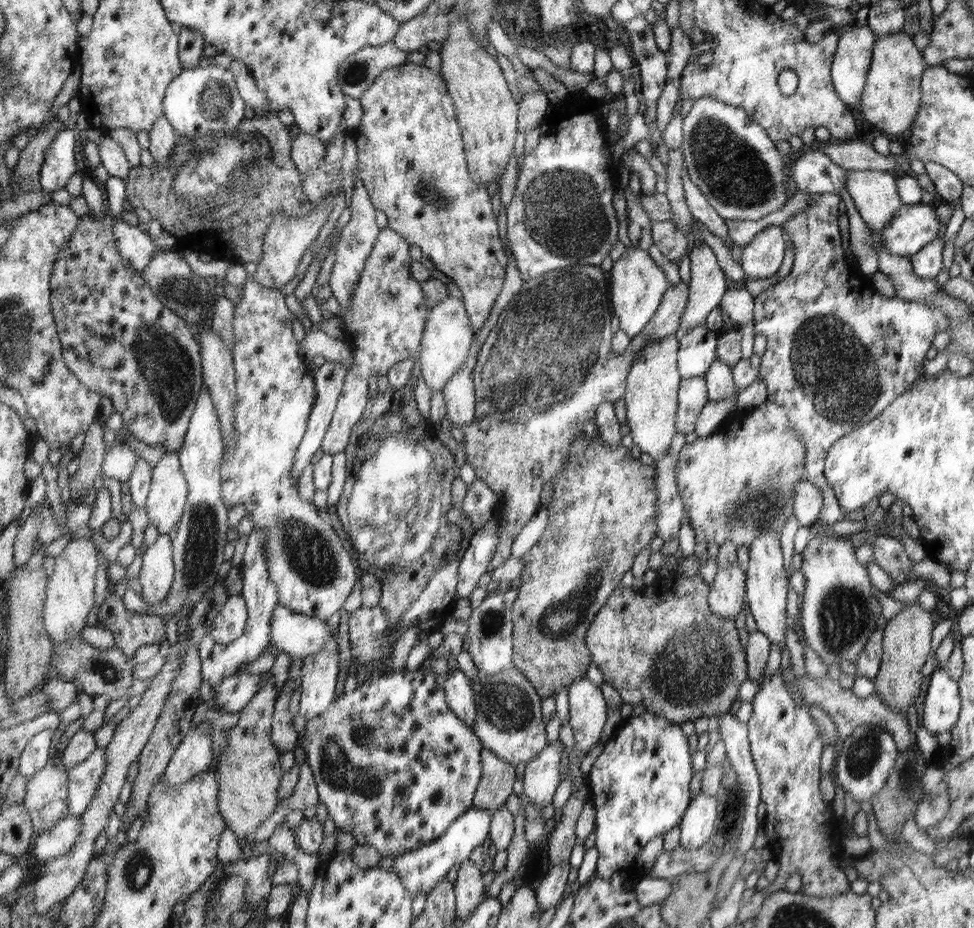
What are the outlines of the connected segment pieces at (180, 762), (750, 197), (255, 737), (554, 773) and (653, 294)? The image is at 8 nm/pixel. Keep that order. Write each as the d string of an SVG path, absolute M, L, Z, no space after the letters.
M194 727L187 738L176 748L167 770L164 773L164 783L168 787L176 783L184 783L196 774L209 770L212 765L212 747L210 747L210 737Z
M700 97L694 101L690 112L683 118L682 152L683 163L690 181L700 188L709 204L722 218L728 220L758 220L778 208L788 200L786 196L786 168L784 158L776 150L767 129L744 108L730 108L715 97Z
M272 682L258 689L256 696L240 711L240 718L230 729L228 746L220 755L216 766L219 783L219 808L224 816L227 828L234 831L239 842L249 838L260 823L266 821L280 804L279 790L282 782L282 770L278 764L278 752L270 740L272 712L279 691Z
M561 740L554 742L554 744L547 742L547 746L540 751L540 754L536 755L536 758L532 759L531 762L525 764L523 794L528 799L529 806L538 807L552 804L556 789L564 778L560 774L560 769L562 769L562 744Z
M634 246L625 251L618 260L613 261L609 275L612 288L611 302L619 318L619 328L625 330L633 339L642 334L647 324L654 318L667 294L670 282L661 265L651 257L650 253Z

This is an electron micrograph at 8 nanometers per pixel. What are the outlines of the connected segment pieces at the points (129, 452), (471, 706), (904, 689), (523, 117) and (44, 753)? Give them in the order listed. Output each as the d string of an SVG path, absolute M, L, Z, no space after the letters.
M112 443L105 450L101 475L120 482L128 481L137 455L127 444Z
M459 667L448 669L443 690L447 694L447 704L460 720L466 721L469 726L476 722L479 712L475 704L475 690L471 680Z
M908 601L904 607L887 621L882 629L882 662L879 666L879 674L874 680L875 692L892 711L904 711L906 706L918 696L920 690L920 668L930 656L930 634L934 628L934 616L932 612L920 606L920 602Z
M541 85L539 89L524 94L520 101L520 132L527 136L542 122L545 122L546 110L551 104L548 93Z
M56 729L38 732L30 740L26 740L24 750L18 752L20 753L18 772L22 776L34 776L42 767L46 766L46 763L52 762L49 757L49 750Z

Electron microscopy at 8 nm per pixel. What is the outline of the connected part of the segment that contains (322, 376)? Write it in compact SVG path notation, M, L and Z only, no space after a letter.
M326 361L316 370L317 400L310 415L307 433L295 455L293 482L297 482L304 468L312 463L314 454L321 448L341 396L346 373L348 373L348 367L343 363L330 361Z

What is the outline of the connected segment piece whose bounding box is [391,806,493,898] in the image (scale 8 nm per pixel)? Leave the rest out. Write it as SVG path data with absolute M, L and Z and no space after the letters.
M472 806L463 815L460 815L448 827L448 830L443 835L440 835L438 840L412 851L406 851L403 855L395 857L391 870L403 880L404 886L406 886L413 898L418 896L426 897L446 879L452 866L459 866L462 864L462 861L470 858L470 854L474 848L477 846L482 847L486 836L491 834L492 822L492 811Z

